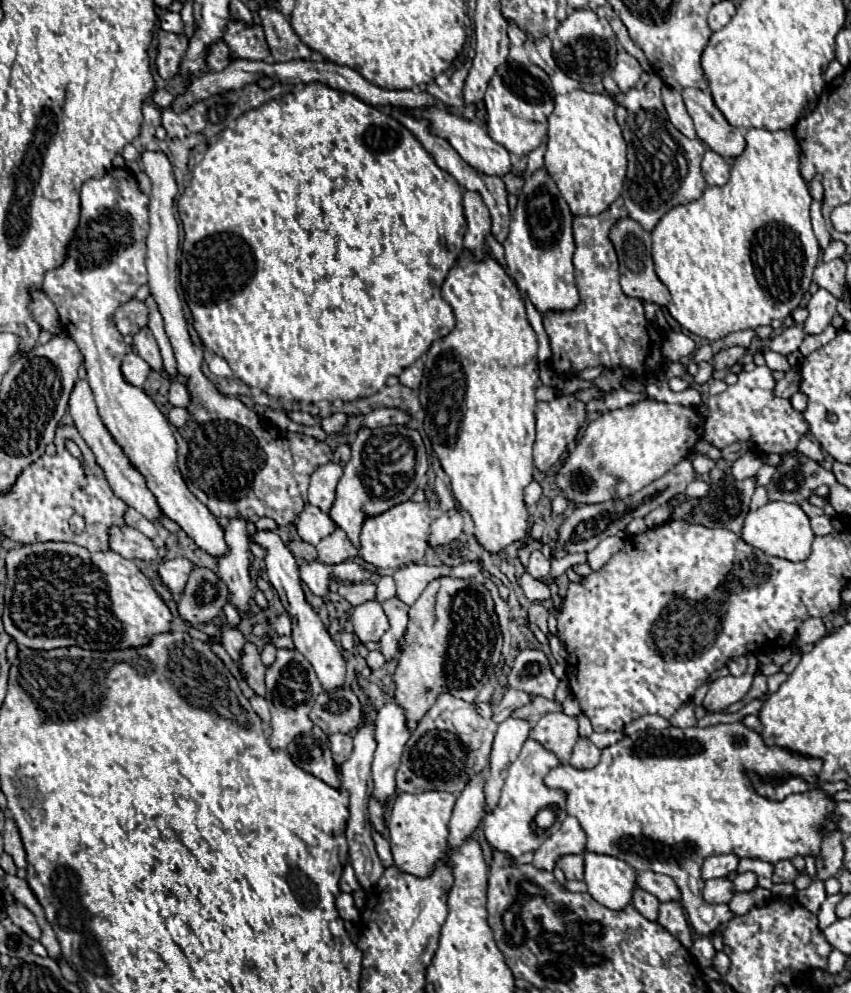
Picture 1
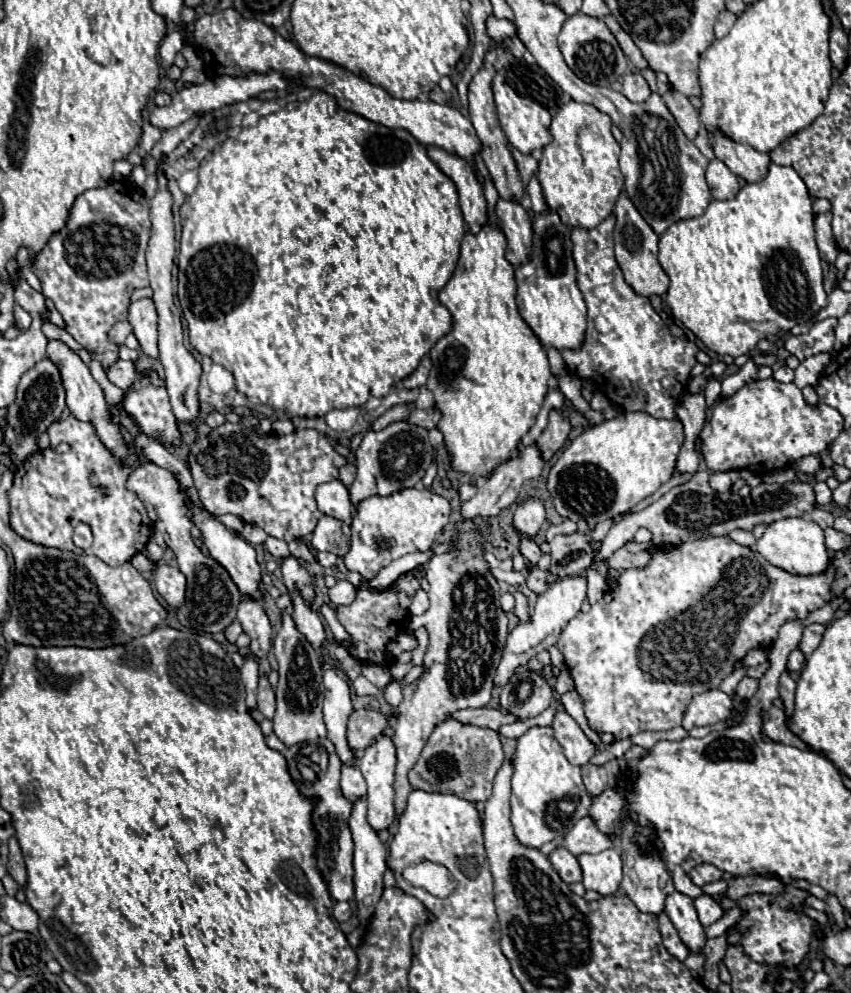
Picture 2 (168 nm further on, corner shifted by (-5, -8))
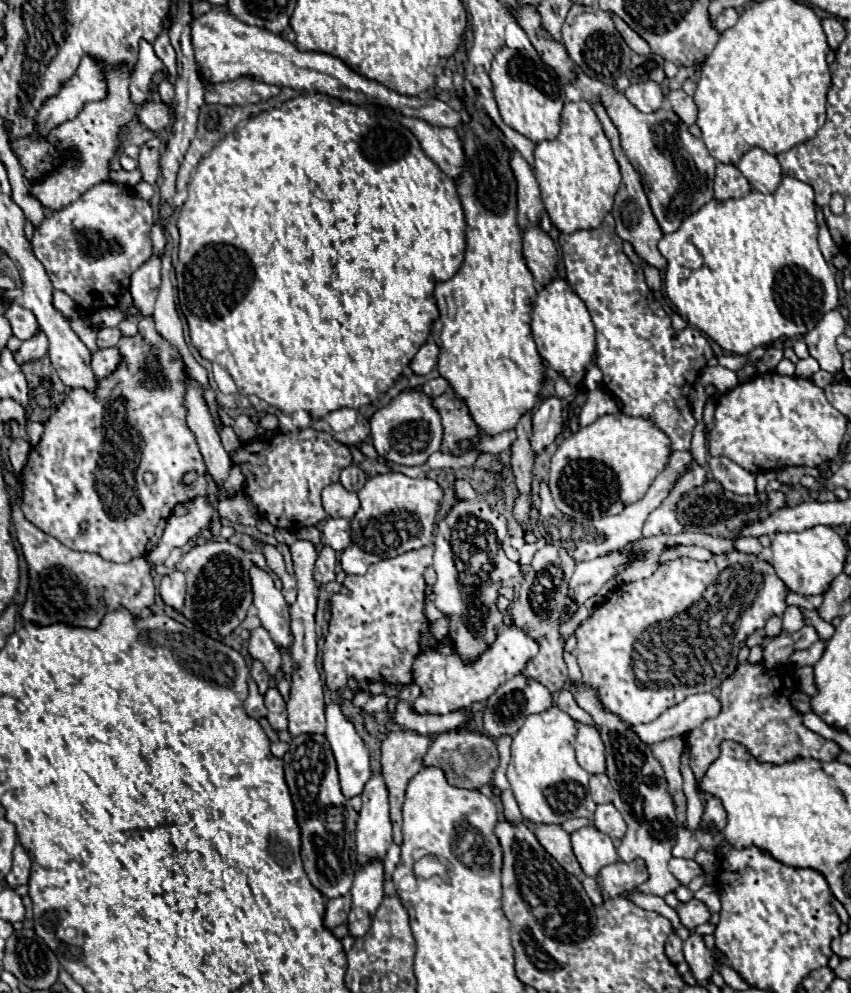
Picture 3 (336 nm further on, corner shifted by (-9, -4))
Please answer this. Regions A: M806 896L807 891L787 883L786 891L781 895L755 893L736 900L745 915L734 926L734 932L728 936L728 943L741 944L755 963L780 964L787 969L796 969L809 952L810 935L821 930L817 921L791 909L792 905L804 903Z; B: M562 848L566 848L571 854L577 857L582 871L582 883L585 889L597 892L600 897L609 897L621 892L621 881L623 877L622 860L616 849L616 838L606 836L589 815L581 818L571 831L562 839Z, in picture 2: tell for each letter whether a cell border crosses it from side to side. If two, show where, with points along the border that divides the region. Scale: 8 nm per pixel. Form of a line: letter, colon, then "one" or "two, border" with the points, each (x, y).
A: one
B: two, border (614, 848), (609, 847), (597, 853), (581, 853), (577, 857)

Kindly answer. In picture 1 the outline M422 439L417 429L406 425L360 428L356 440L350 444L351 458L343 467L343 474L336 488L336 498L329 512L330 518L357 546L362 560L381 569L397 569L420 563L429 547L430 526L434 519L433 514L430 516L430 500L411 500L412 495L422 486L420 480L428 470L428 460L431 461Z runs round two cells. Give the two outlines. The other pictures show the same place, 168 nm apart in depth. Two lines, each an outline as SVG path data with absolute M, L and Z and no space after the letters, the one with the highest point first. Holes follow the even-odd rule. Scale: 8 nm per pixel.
M406 425L363 427L357 431L356 440L350 444L350 461L343 467L336 498L329 512L330 518L346 532L357 548L366 516L378 515L395 504L411 500L412 495L422 486L420 480L428 470L428 460L431 461L422 439L417 429Z
M428 498L423 502L408 500L395 504L386 512L366 516L359 533L358 549L362 560L381 569L397 569L408 564L420 563L426 548L429 547L430 526L434 519L433 514L430 516L429 502Z

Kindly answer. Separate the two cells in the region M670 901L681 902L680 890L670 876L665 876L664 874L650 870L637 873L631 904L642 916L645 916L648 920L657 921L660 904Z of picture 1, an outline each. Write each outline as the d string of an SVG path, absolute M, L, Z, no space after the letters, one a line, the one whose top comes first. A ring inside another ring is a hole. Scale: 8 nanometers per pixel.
M650 870L639 872L637 873L636 884L646 890L646 892L649 892L650 895L656 896L661 903L681 902L680 890L670 876Z
M637 884L632 894L631 904L635 910L638 910L648 920L657 921L661 902L658 901L656 896L650 895L649 892L646 892L646 890L637 886Z

